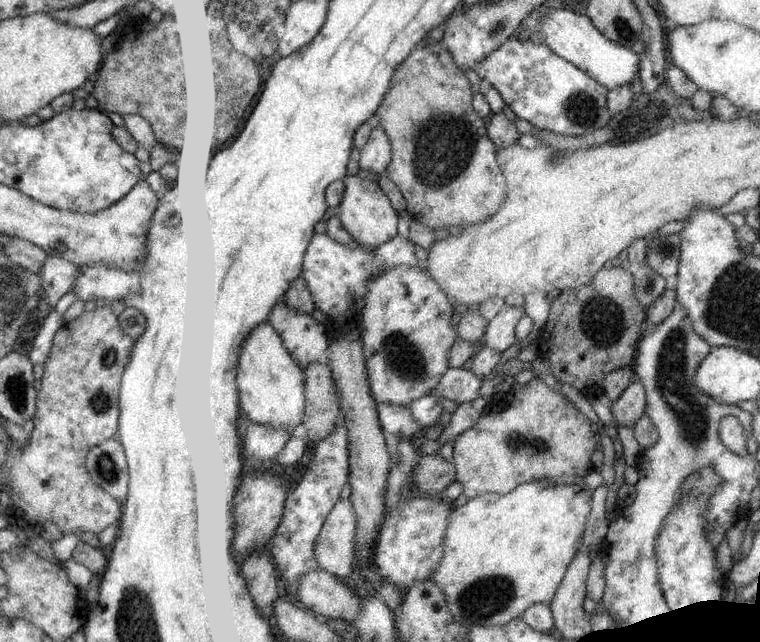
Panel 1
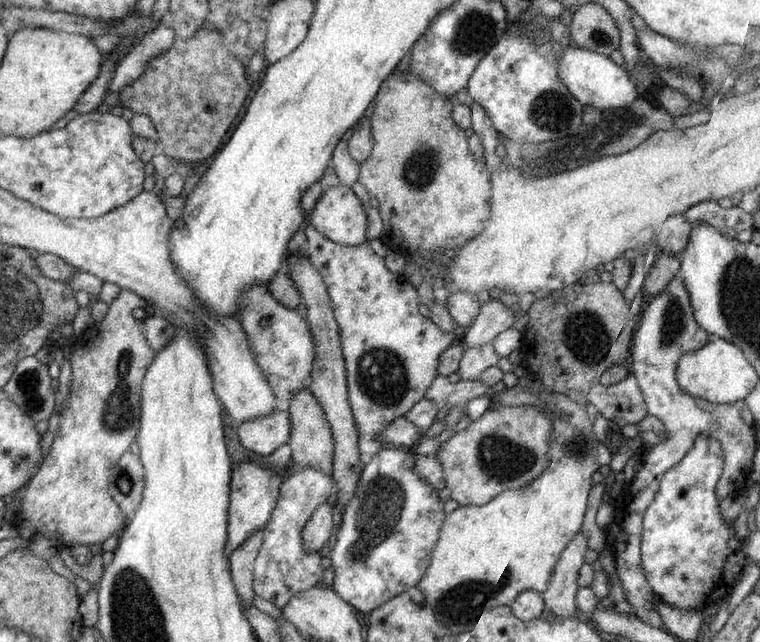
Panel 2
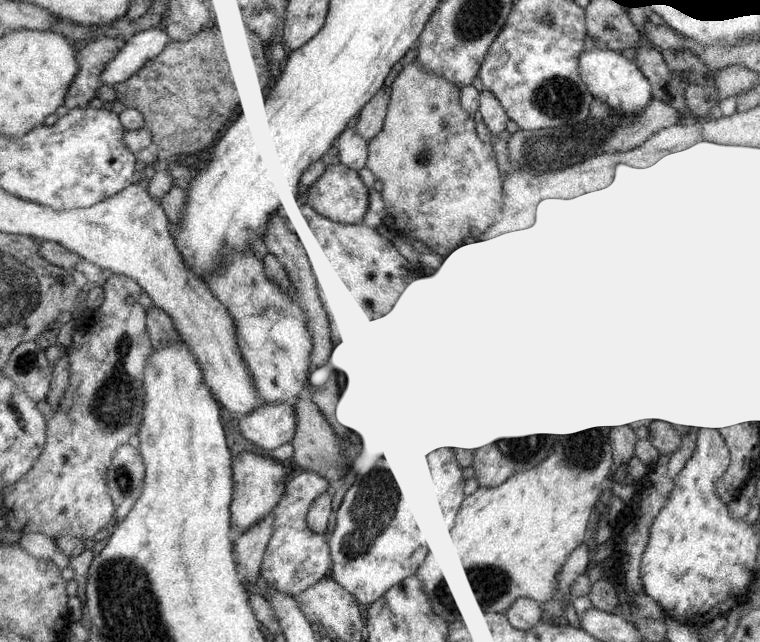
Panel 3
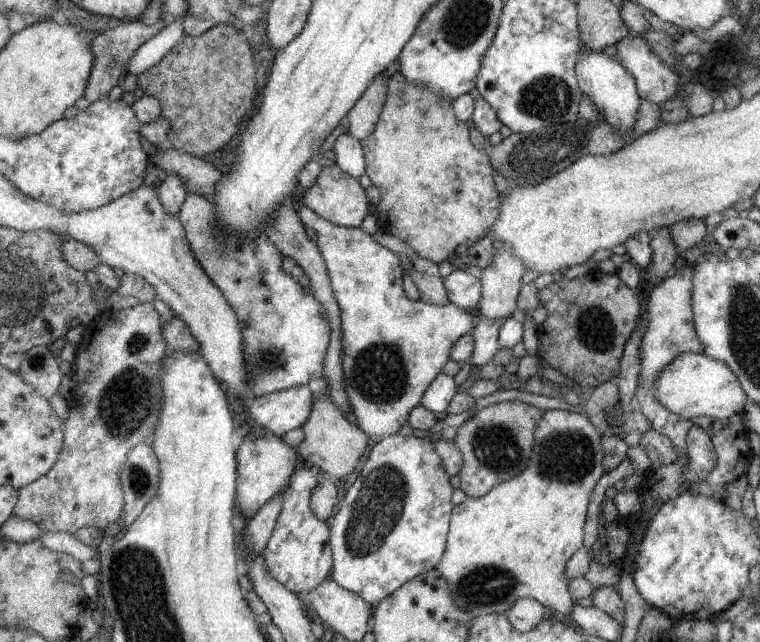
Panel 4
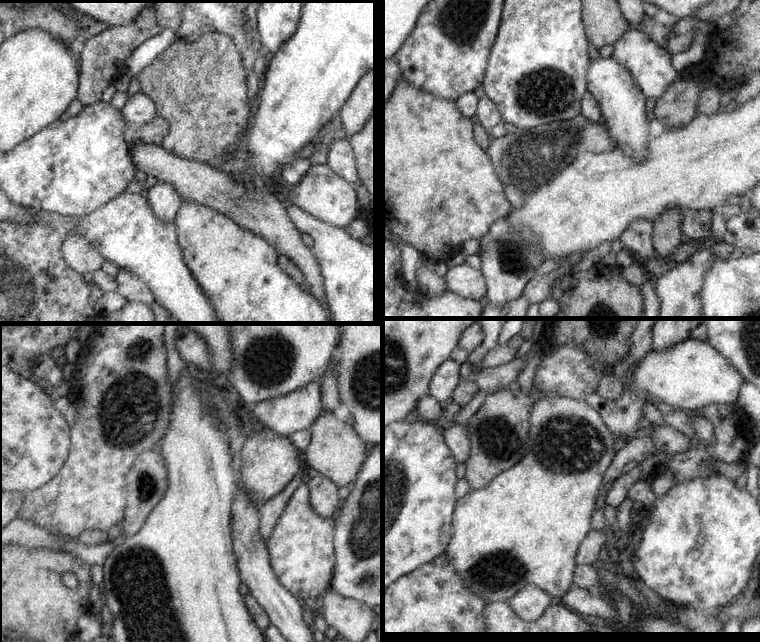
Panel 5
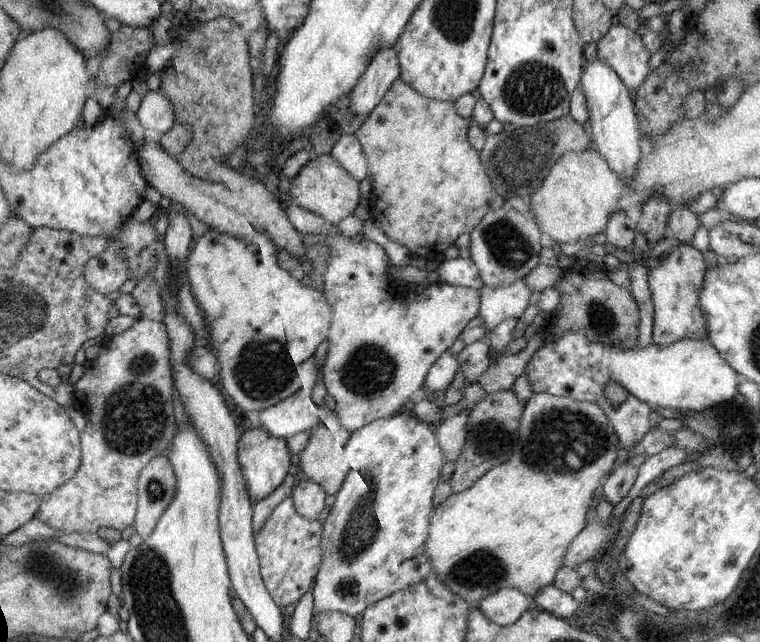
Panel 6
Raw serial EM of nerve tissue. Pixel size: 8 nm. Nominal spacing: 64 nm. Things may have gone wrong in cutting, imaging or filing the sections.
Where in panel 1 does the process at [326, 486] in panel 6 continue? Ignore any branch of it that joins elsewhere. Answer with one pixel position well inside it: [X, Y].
[322, 401]

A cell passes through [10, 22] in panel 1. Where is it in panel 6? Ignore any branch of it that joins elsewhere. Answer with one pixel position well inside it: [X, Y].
[45, 82]

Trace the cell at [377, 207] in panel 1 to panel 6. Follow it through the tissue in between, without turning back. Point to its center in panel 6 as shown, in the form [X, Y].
[322, 186]

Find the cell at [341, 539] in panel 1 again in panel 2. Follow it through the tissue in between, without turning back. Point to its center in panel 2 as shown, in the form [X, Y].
[317, 530]

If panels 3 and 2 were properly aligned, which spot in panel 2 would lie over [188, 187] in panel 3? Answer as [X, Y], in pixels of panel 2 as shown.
[196, 199]

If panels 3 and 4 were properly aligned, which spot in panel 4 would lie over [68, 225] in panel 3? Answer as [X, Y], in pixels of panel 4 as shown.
[79, 225]

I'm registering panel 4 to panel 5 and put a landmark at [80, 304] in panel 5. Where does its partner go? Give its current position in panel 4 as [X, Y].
[88, 302]

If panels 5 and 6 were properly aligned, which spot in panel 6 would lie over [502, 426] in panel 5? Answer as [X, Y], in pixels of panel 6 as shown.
[498, 423]

